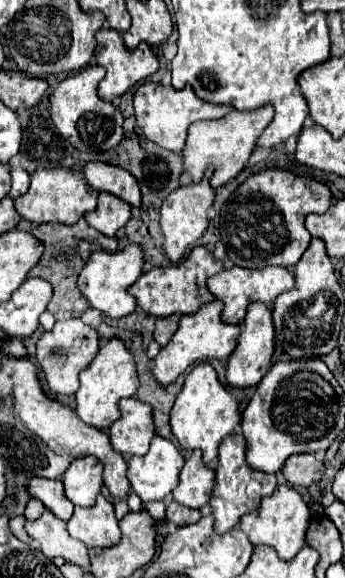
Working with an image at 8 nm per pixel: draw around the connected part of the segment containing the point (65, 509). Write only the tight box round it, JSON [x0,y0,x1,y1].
[28,479,74,521]

